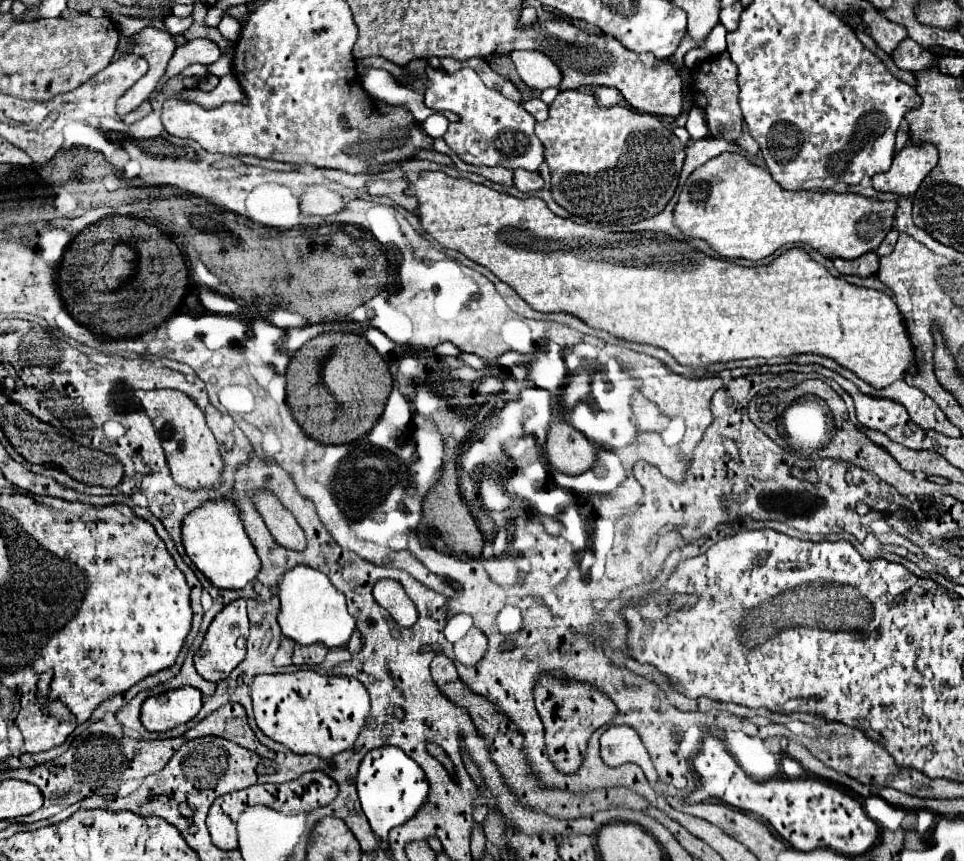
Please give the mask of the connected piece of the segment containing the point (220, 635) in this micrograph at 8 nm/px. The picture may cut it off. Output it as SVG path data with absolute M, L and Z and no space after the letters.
M236 599L230 605L226 605L212 621L204 635L204 643L200 651L194 655L194 667L206 681L222 681L230 675L230 671L246 657L246 649L236 647L238 637L248 635L248 615L246 615L246 601Z

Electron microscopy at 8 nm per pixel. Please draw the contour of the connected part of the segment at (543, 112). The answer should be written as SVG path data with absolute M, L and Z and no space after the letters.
M530 99L526 103L522 103L532 115L536 121L546 121L548 119L548 105L542 101L542 99Z

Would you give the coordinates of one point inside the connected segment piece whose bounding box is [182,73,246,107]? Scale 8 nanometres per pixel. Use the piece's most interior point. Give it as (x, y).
(228, 89)

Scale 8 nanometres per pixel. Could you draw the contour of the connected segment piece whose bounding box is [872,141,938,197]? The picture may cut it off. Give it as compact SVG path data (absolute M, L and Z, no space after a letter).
M906 141L906 147L894 155L894 161L892 161L892 167L886 171L886 173L876 173L872 177L874 181L874 189L876 191L888 191L888 193L894 193L894 195L900 195L900 197L910 197L916 193L918 185L922 183L922 179L934 169L934 165L938 163L938 151L934 145L930 143L924 143L922 147L914 147L912 141Z

